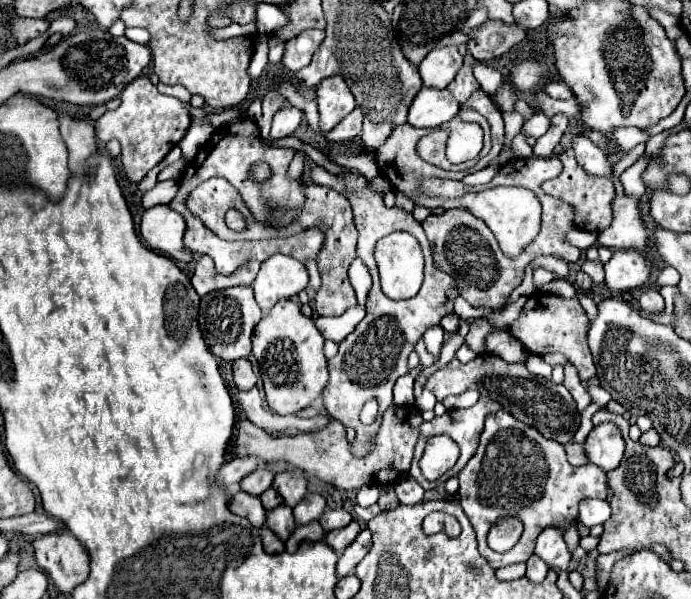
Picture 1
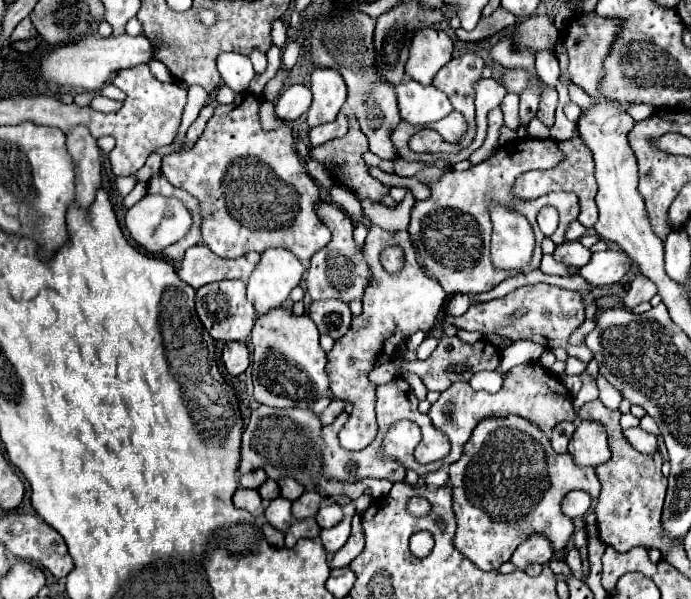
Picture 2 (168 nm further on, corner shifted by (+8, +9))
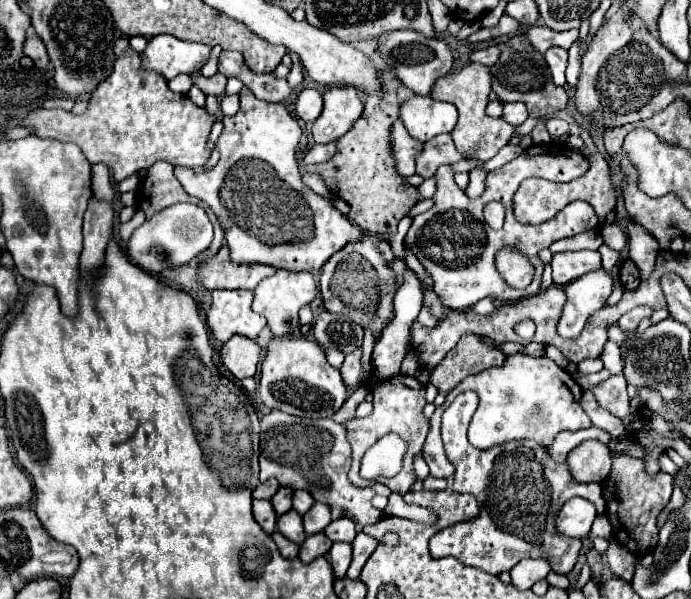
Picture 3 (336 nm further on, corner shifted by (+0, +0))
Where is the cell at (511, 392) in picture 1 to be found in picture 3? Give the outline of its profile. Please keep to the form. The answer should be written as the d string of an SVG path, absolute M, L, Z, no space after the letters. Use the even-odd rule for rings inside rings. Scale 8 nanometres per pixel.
M468 335L458 341L458 345L448 353L430 373L430 383L438 389L438 393L446 395L452 391L462 379L474 373L482 373L490 367L502 365L502 351L496 347L488 347L480 341L478 335Z

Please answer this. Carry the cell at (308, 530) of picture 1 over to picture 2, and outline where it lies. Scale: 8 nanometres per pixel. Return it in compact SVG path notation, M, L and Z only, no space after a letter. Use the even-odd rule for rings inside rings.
M314 518L298 520L298 522L294 522L292 528L288 528L288 532L286 532L286 546L288 546L288 548L294 548L300 538L316 540L318 534L320 534L320 526L316 524Z

